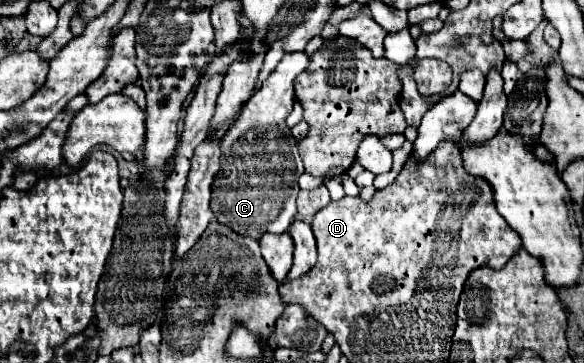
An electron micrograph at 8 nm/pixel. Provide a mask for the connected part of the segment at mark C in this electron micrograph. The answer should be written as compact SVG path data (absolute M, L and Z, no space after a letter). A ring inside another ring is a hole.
M290 53L286 55L274 73L262 83L262 87L250 97L250 101L242 107L238 121L228 129L228 133L220 139L222 161L232 161L230 179L226 173L216 175L212 185L210 209L214 217L230 225L236 233L250 235L258 239L264 233L286 233L296 215L296 195L300 191L298 177L304 173L302 157L298 153L298 143L286 127L286 117L292 111L294 99L294 79L298 73L306 71L308 55L306 53Z

